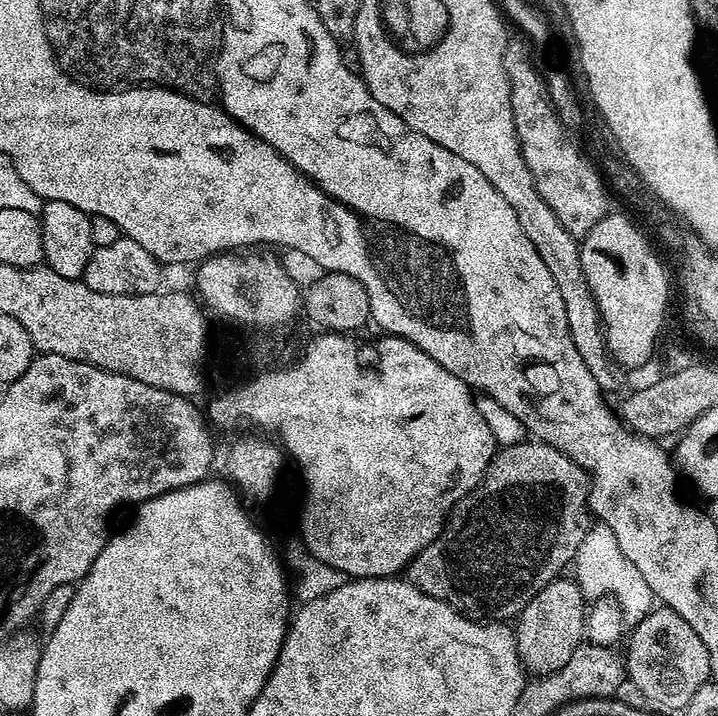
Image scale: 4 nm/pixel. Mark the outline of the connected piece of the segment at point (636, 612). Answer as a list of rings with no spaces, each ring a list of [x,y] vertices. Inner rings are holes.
[[[596,522],[591,525],[582,538],[582,546],[578,546],[574,561],[574,578],[583,590],[585,597],[599,598],[602,596],[616,596],[625,621],[635,626],[642,618],[646,618],[654,608],[654,597],[650,586],[646,586],[646,578],[638,571],[638,566],[622,554],[618,546],[618,538],[610,530],[610,526]],[[628,579],[632,580],[628,580]],[[628,580],[628,581],[624,581]]]

